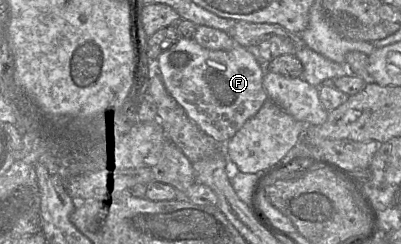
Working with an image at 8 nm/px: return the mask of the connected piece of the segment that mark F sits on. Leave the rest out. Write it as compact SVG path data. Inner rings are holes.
M182 37L174 47L159 55L158 67L167 92L184 108L188 117L220 145L225 145L268 100L263 87L265 67L241 45L235 45L230 50L210 50L200 46L193 38Z

